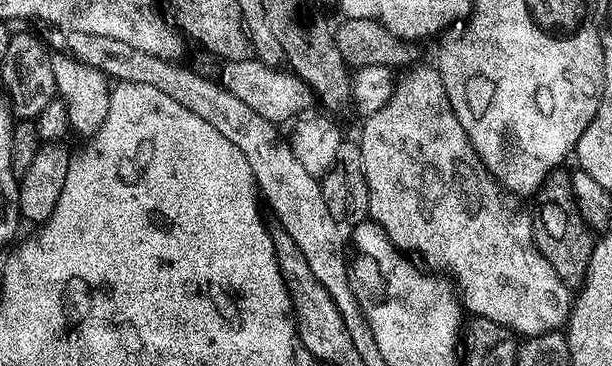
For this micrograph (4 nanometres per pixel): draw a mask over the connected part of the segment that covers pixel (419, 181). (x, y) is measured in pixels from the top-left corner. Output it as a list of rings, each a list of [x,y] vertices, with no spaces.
[[[411,66],[407,70],[411,71],[402,80],[399,78],[393,84],[390,100],[378,112],[373,112],[365,116],[364,119],[366,124],[362,127],[360,146],[362,149],[362,160],[364,161],[364,173],[366,174],[368,189],[370,190],[369,218],[373,222],[379,223],[390,240],[400,249],[408,253],[414,253],[410,251],[419,251],[420,254],[426,257],[428,262],[435,263],[438,267],[447,267],[451,271],[449,274],[456,280],[456,287],[460,292],[461,302],[471,316],[481,317],[488,321],[496,321],[500,325],[509,328],[518,337],[561,332],[570,321],[570,311],[572,308],[571,288],[559,277],[556,269],[552,269],[550,262],[539,253],[534,242],[534,227],[532,226],[531,216],[529,219],[526,215],[518,215],[515,217],[514,223],[510,223],[508,212],[501,211],[498,207],[486,207],[486,195],[482,192],[482,175],[484,179],[484,171],[480,166],[478,154],[474,152],[474,147],[470,144],[470,138],[466,135],[466,130],[460,125],[460,121],[448,101],[448,93],[444,89],[444,81],[440,77],[438,70],[433,66],[418,66]]]

